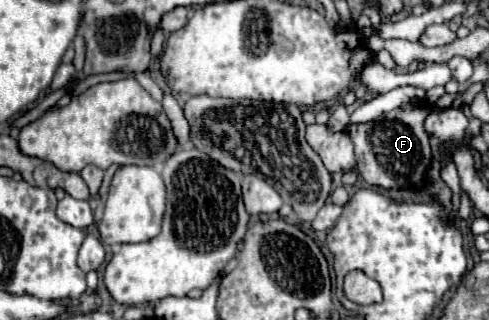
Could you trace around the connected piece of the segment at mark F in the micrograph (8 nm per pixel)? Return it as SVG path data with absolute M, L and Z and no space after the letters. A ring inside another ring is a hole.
M389 111L373 123L363 123L359 127L347 129L355 143L357 171L369 185L375 185L385 191L421 191L431 183L427 171L431 169L433 151L429 135L423 131L425 115L427 111Z

